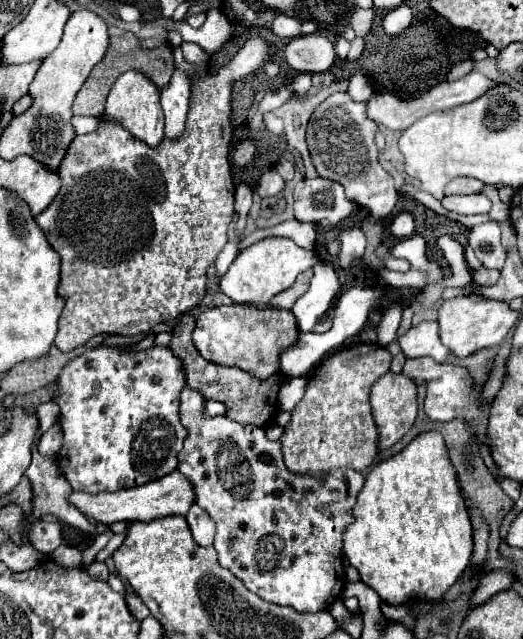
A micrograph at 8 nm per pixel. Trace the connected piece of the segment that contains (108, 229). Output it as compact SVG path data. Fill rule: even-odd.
M249 38L245 42L245 46L235 54L235 58L231 60L231 64L227 64L225 68L215 73L209 73L209 63L211 56L203 52L201 46L193 44L193 42L183 42L183 54L185 58L196 66L203 66L203 74L195 76L194 85L191 88L191 96L189 103L189 114L187 114L187 128L183 132L183 136L179 140L163 140L157 148L145 146L143 142L135 140L125 128L115 126L111 122L107 122L103 118L99 130L95 130L93 134L85 134L85 136L75 136L73 144L67 150L67 156L63 158L61 166L59 166L59 178L61 178L61 190L55 196L55 200L51 202L51 206L47 206L47 210L43 210L39 216L35 216L37 226L45 232L51 248L61 256L61 280L59 280L59 288L57 292L65 298L65 308L63 314L59 318L59 332L55 338L55 346L61 352L71 352L77 346L83 346L91 336L97 334L119 334L119 336L137 336L137 334L147 334L149 328L163 324L163 322L175 322L181 314L185 314L187 310L195 308L203 296L205 296L205 284L207 284L207 268L211 262L215 262L217 254L221 252L221 248L227 242L227 228L235 218L235 208L233 208L233 196L235 196L235 186L231 180L231 166L229 166L229 150L231 150L231 134L233 134L233 126L231 126L231 88L233 82L247 74L251 74L253 70L257 70L259 66L263 66L269 60L269 46L265 44L265 40L261 38Z

